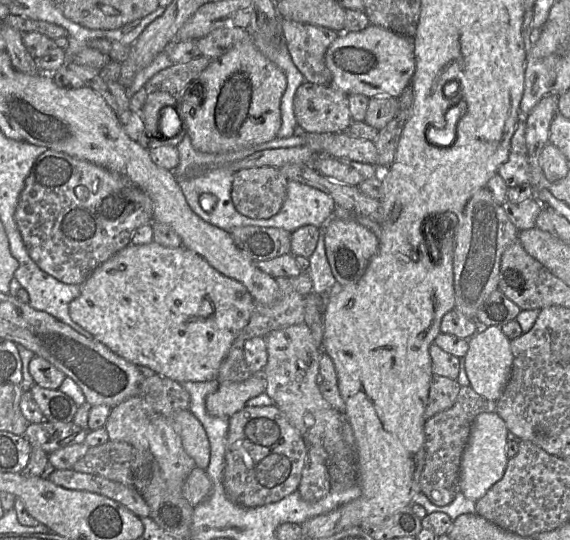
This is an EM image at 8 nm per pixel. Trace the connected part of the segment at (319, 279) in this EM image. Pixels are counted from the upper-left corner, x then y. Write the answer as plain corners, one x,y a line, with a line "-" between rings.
326,224
319,228
317,246
313,254
309,257
310,265
308,274
312,280
312,292
318,295
328,295
337,283
326,256
325,227

